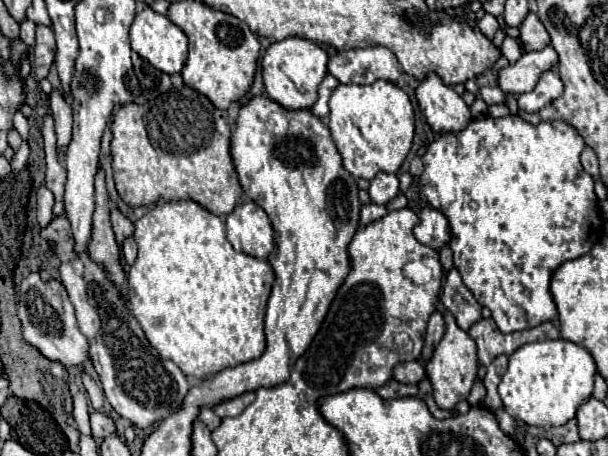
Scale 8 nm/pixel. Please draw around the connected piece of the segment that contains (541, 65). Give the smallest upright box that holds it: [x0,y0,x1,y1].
[498,47,558,95]

